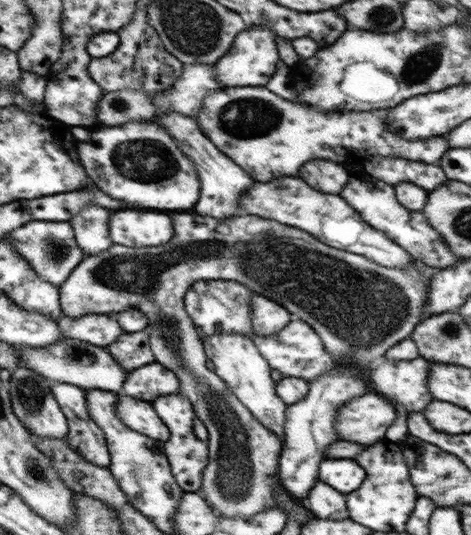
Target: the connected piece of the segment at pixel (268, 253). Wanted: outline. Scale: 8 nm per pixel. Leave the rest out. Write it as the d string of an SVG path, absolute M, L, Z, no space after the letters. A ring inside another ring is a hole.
M192 210L191 215L189 215L188 211L185 213L170 213L170 216L172 217L174 234L167 243L161 246L138 248L113 244L107 249L107 251L102 251L101 254L84 256L82 262L72 271L72 274L59 286L62 315L79 319L85 317L85 315L117 314L122 311L130 310L131 308L138 309L141 313L145 313L145 317L147 317L146 329L148 330L150 337L150 348L156 361L161 365L164 365L167 369L170 369L175 374L175 377L177 377L180 383L180 391L182 391L183 395L191 402L196 417L199 418L208 429L209 463L207 464L206 469L203 470L202 487L199 490L199 493L202 497L205 497L206 502L214 509L218 516L223 515L223 517L226 517L227 519L231 519L231 517L251 519L257 517L260 511L280 506L281 499L276 498L274 487L277 483L278 459L280 458L280 453L284 447L284 442L278 435L275 435L270 429L267 429L267 427L265 427L251 413L251 411L239 401L239 398L237 398L235 394L232 394L229 386L224 383L223 379L220 378L220 375L215 373L215 370L212 371L207 368L205 363L207 363L208 357L204 352L202 337L199 330L196 328L196 325L193 324L193 321L189 318L187 310L184 309L184 295L186 294L186 289L191 287L191 284L195 284L201 280L227 280L242 283L249 289L253 289L253 291L257 291L257 293L261 293L261 295L273 299L275 303L283 305L294 318L308 323L321 338L325 349L333 358L334 363L348 363L348 365L352 365L352 367L356 367L356 369L369 370L373 364L383 359L383 355L387 353L388 349L391 349L396 343L409 338L414 327L421 321L423 311L426 311L424 307L426 307L426 298L428 297L428 291L430 290L430 279L423 276L423 270L417 267L415 260L411 260L410 266L407 266L406 268L380 266L378 263L372 262L370 259L363 257L363 255L347 253L347 251L343 250L339 251L339 249L335 249L335 246L327 247L322 241L317 241L317 238L314 235L297 227L289 227L278 221L265 219L258 215L239 215L234 218L222 220L212 218L211 216L201 215Z

